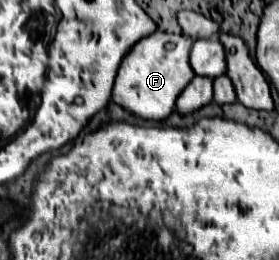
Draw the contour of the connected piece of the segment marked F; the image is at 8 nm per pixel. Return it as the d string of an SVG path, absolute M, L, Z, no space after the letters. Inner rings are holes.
M156 31L148 37L142 37L138 43L134 43L132 51L126 53L120 63L112 99L142 119L166 119L172 113L180 91L194 79L194 69L188 61L192 43L194 41L190 37L164 31Z

